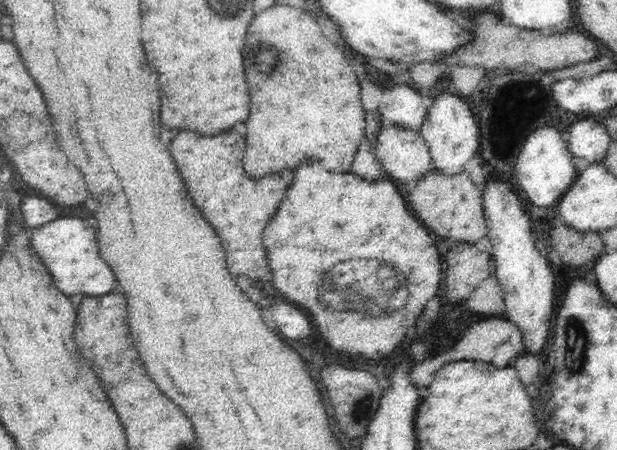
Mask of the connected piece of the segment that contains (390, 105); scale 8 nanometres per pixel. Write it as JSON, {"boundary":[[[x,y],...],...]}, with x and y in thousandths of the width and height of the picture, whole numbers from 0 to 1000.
{"boundary":[[[660,187],[639,189],[621,202],[621,220],[613,240],[619,273],[637,276],[639,280],[650,280],[652,284],[663,284],[681,293],[684,271],[690,262],[690,249],[700,233],[702,218],[694,211],[682,211],[682,207],[671,193]]]}

